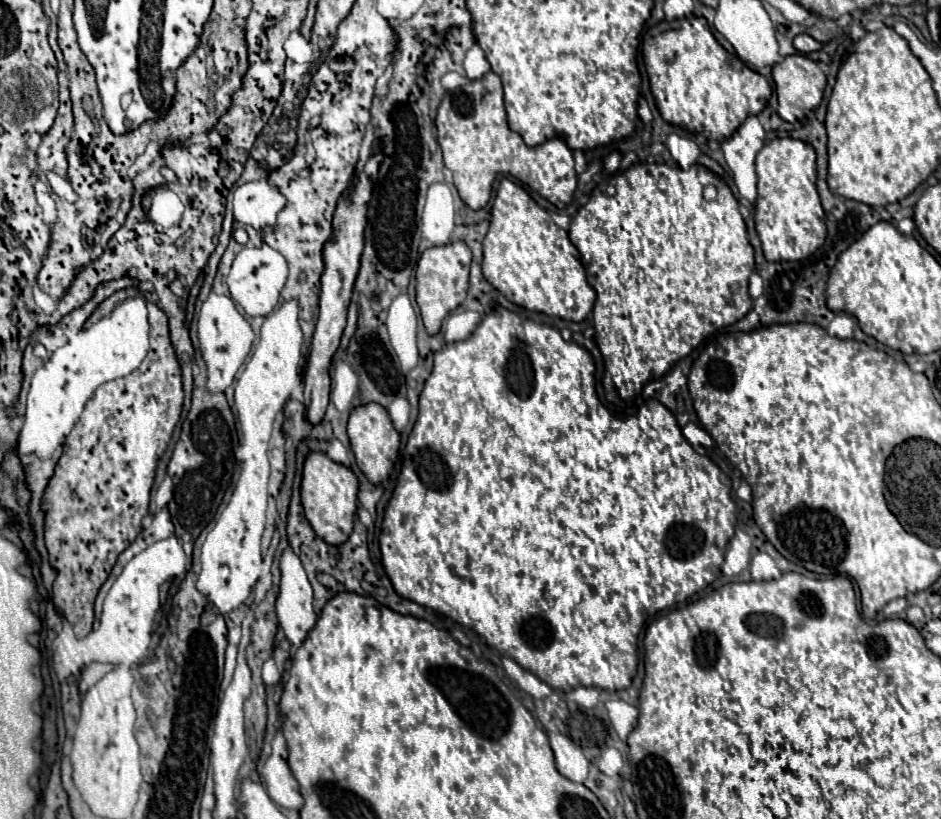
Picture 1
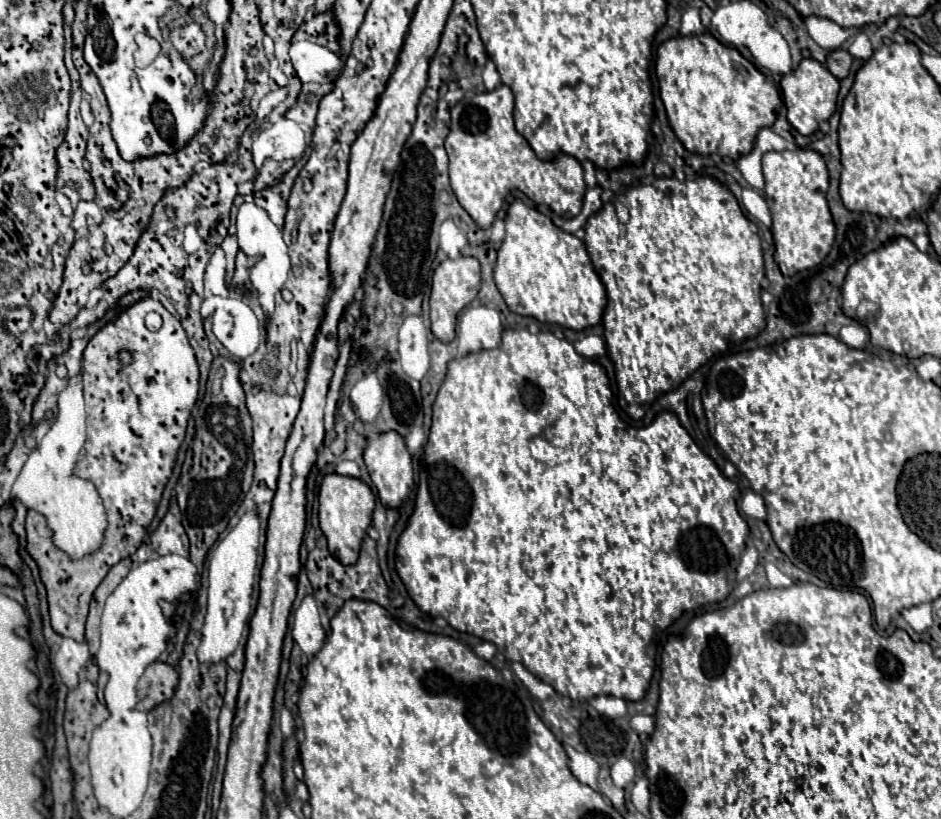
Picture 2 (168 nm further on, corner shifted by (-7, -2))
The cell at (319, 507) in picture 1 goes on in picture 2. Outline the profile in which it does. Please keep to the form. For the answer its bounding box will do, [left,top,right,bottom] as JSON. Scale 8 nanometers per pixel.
[319,473,375,565]

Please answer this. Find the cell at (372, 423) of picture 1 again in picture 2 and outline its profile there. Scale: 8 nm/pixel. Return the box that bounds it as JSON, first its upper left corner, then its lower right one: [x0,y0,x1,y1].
[365,431,415,509]

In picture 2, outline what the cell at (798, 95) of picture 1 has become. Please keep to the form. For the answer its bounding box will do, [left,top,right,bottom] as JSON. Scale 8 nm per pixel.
[781,59,839,135]

